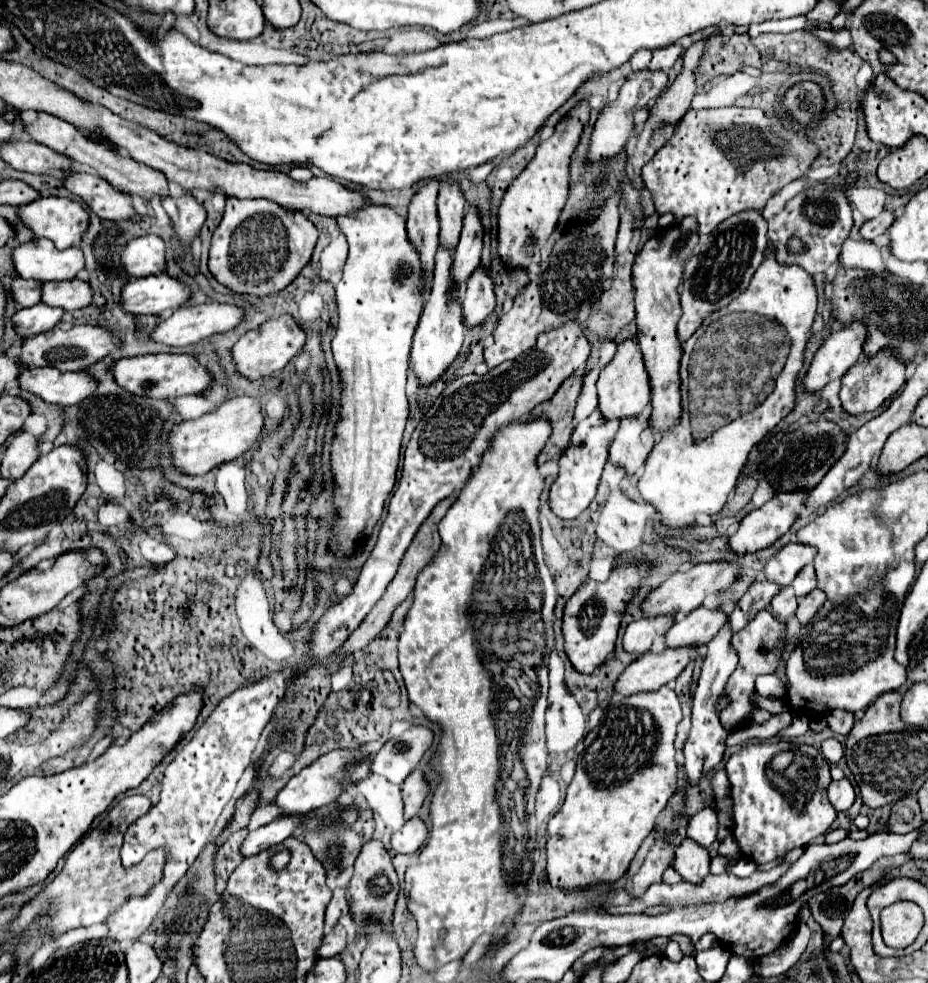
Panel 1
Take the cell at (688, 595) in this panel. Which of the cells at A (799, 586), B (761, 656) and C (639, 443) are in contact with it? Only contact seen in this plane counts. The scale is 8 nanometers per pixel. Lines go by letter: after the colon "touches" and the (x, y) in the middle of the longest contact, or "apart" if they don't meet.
A: apart
B: apart
C: apart

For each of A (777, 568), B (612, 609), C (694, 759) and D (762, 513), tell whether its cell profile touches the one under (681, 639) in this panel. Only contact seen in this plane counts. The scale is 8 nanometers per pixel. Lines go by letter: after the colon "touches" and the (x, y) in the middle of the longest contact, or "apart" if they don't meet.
A: apart
B: apart
C: touches (716, 633)
D: apart

